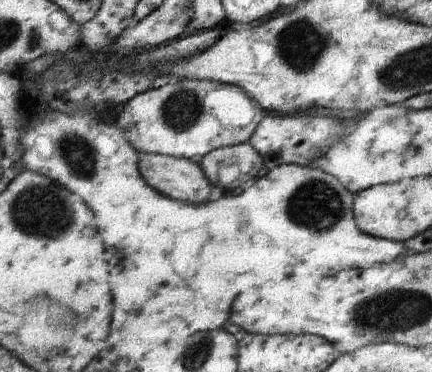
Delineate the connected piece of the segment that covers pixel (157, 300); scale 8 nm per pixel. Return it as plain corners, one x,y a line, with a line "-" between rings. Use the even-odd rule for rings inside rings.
82,110
82,112
76,112
76,114
62,114
62,112
51,111
46,112
40,120
30,120
26,126
22,126
22,147
24,148
24,154
22,154
22,164
24,164
27,171
37,172
42,176
50,177
54,182
62,184
64,188
68,188
70,192
82,196
82,200
88,204
90,210
94,210
94,218
96,218
96,232
98,232
97,240
100,240
104,252
102,252
102,260
104,264
110,266
110,296
114,300
118,300
118,304
122,304
122,308
140,308
142,310
142,342
140,344
146,344
146,342
158,342
158,344
164,344
164,342
174,342
178,340
178,336
192,336
196,332
210,332
210,330
216,330
216,328
222,328
226,322
228,322
228,316
230,316
230,306
232,302
238,298
238,294
250,290
248,286
252,286
250,282
256,278
256,276
270,276
270,280
276,276
282,274
282,276
296,276
298,274
306,274
314,272
315,270
333,270
334,272
342,272
343,270
354,270
354,268
367,269
374,268
374,266
380,266
380,264
390,264
402,256
408,256
410,250
406,250
406,246
402,242
394,242
394,240
386,240
378,237
370,236
365,232
361,232
356,222
354,222
353,216
353,193
346,190
340,181
335,176
332,176
322,169
314,169
310,167
300,166
297,164
281,164
273,169
267,170
267,173
259,176
259,179
244,190
241,194
236,196
221,196
218,200
208,202
202,202
202,204
182,202
176,200
154,190
146,181
140,172
137,171
138,166
138,154
139,151
134,150
134,146
124,138
124,132
120,128
116,128
114,123
104,122
100,116
97,116
96,111
90,112
90,110
-
99,134
106,134
118,144
118,150
111,156
106,157
99,154
95,149
96,138
-
180,256
194,256
196,262
194,266
184,266
184,262
180,260
-
174,266
184,266
184,268
196,268
194,276
188,276
188,278
182,278
176,274

